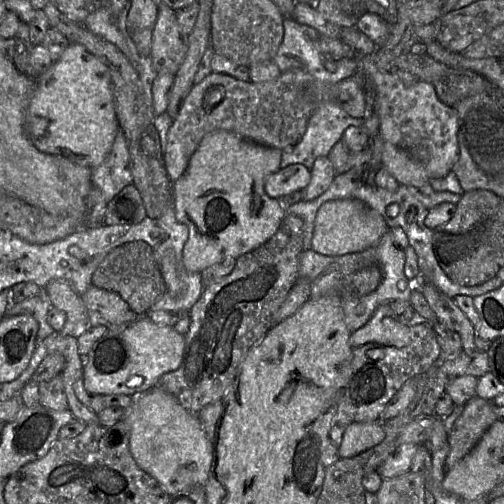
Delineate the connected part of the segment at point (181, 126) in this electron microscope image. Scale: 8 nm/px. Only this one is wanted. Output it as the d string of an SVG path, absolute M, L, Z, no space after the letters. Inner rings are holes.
M299 68L282 72L280 76L269 82L255 83L252 81L241 81L230 75L212 72L202 82L194 84L186 97L178 115L173 119L169 128L167 146L164 153L164 165L170 179L174 182L186 171L190 159L198 148L203 137L216 130L227 130L239 137L267 147L284 149L287 146L297 144L306 132L308 122L314 112L322 103L333 101L353 118L362 118L365 112L366 98L363 88L357 82L355 76L350 76L335 84L323 83L317 80L307 71ZM212 86L222 86L224 95L215 99L215 94L210 94L206 104L212 105L210 110L205 106L205 94Z

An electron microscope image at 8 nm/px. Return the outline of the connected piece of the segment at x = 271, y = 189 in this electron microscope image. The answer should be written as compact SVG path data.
M291 164L271 174L265 181L268 196L279 199L296 191L302 191L311 180L311 170L303 164Z

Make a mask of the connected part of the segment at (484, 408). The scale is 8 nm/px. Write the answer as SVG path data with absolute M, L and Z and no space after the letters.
M478 396L464 405L448 434L449 453L445 460L445 473L463 459L498 420L496 407L491 400Z

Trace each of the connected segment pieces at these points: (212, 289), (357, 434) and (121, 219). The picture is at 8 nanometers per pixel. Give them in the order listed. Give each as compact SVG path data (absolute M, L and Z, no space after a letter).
M287 214L278 231L270 239L256 249L238 257L232 272L205 286L200 298L189 310L191 322L188 332L184 335L184 361L176 370L163 374L156 384L175 396L189 412L198 415L204 406L223 399L246 353L273 327L274 314L284 303L299 278L299 260L304 251L303 225L301 217Z
M353 422L346 427L343 433L338 449L339 457L344 459L357 456L380 444L384 438L385 431L382 422Z
M131 183L108 202L104 224L137 224L147 217L140 192Z

